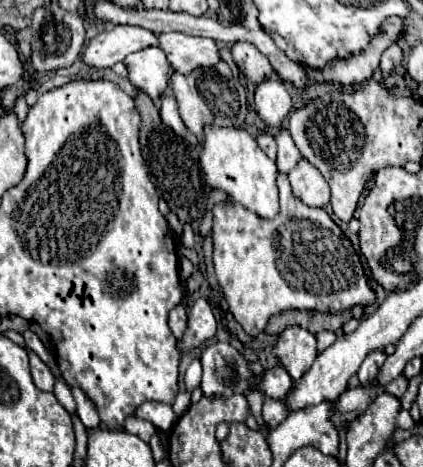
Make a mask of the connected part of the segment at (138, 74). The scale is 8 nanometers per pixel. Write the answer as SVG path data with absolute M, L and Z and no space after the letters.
M145 48L143 52L135 52L125 58L125 66L129 70L131 84L157 100L169 82L171 64L165 58L161 48Z

